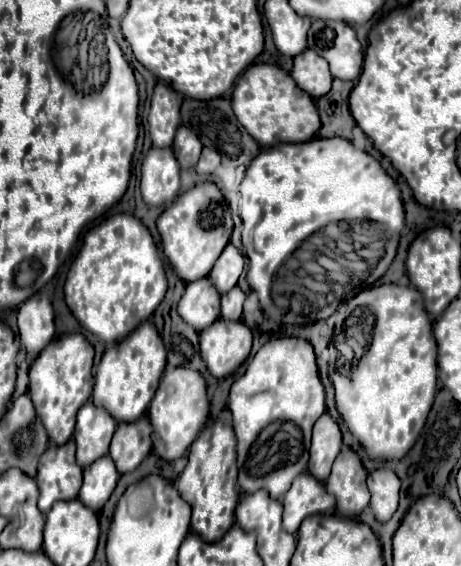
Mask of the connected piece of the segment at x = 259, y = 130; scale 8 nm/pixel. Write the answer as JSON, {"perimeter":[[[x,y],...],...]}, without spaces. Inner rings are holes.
{"perimeter":[[[253,64],[239,76],[233,88],[233,110],[243,128],[247,128],[249,136],[263,148],[281,142],[307,142],[315,138],[321,128],[315,100],[311,100],[311,96],[307,96],[295,80],[291,80],[289,72],[273,64]]]}

